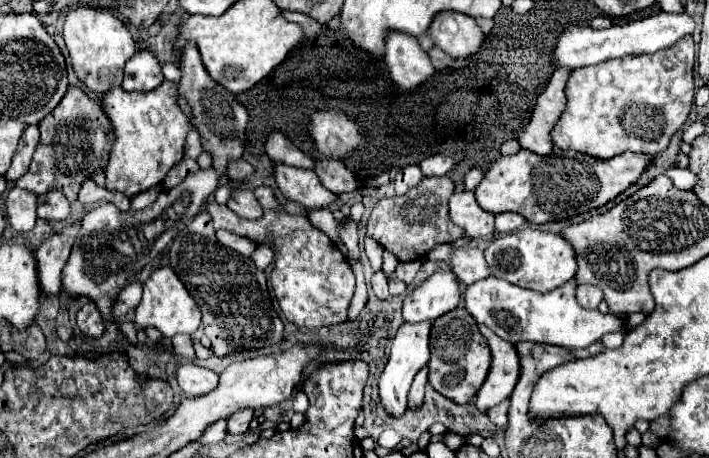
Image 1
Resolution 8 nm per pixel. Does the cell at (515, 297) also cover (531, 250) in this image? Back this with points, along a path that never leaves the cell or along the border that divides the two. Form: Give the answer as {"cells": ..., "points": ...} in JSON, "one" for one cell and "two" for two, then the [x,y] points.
{"cells":"two","points":[[491,275],[510,282],[510,284],[515,284],[520,288],[535,290],[539,293],[550,293],[552,290],[562,287],[566,282],[574,279]]}

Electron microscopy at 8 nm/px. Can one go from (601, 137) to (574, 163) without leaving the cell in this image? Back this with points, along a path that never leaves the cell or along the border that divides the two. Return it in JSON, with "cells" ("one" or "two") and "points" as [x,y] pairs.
{"cells":"two","points":[[554,149],[563,151],[573,150],[601,159],[610,159],[618,156],[618,154],[629,151],[654,157]]}

